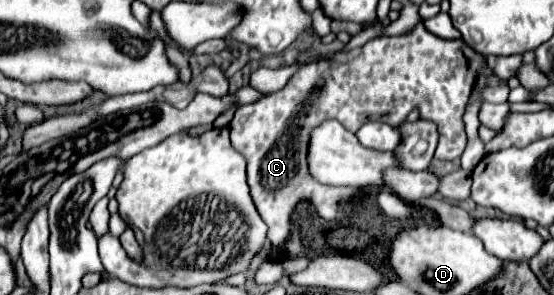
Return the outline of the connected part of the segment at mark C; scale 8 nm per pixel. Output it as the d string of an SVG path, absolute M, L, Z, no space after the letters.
M423 22L415 24L415 28L401 36L379 36L369 40L365 46L335 54L331 60L313 62L303 66L279 92L273 92L261 98L255 104L247 104L237 108L231 130L231 144L237 152L241 152L247 160L247 184L253 204L265 220L269 232L267 238L273 246L281 246L289 238L289 218L295 206L301 200L309 200L317 206L317 212L325 220L341 220L353 212L353 204L357 204L365 194L359 188L351 186L323 186L309 176L307 170L307 142L309 132L317 124L329 118L337 118L347 130L357 132L361 124L367 120L379 120L387 124L403 124L411 110L419 110L421 120L431 120L437 124L439 142L435 150L435 158L439 160L455 160L463 154L467 136L463 128L463 108L469 100L473 84L479 76L483 56L469 48L463 40L443 40L431 34Z

